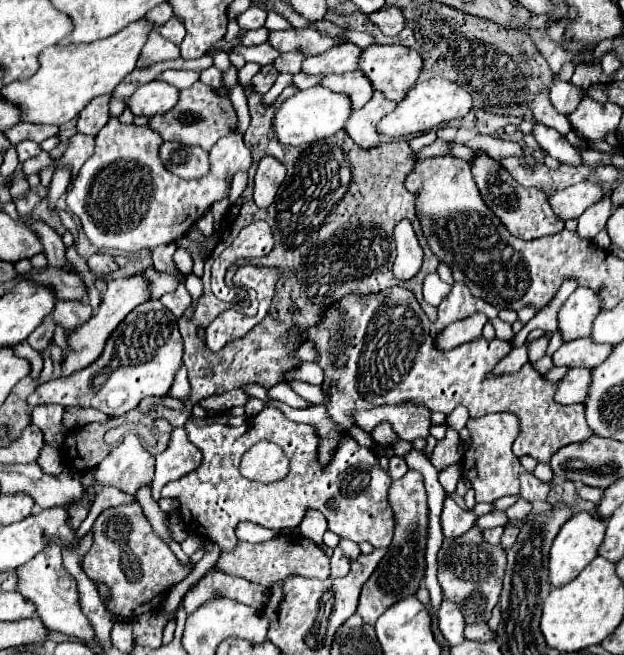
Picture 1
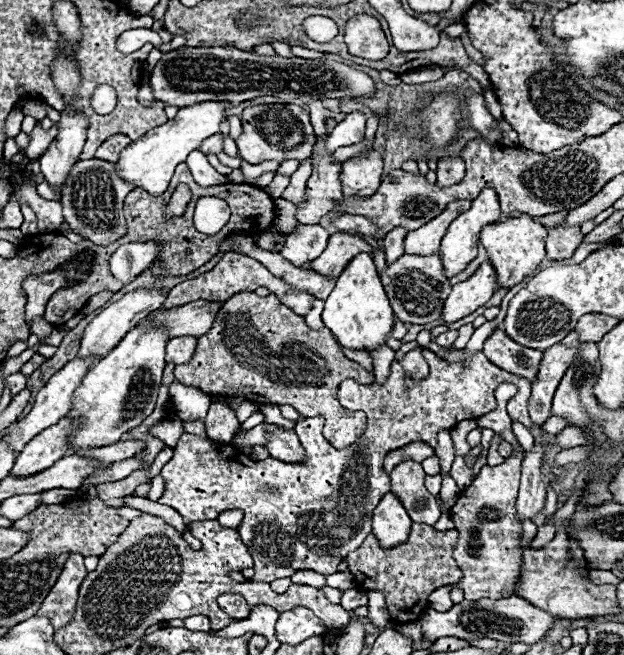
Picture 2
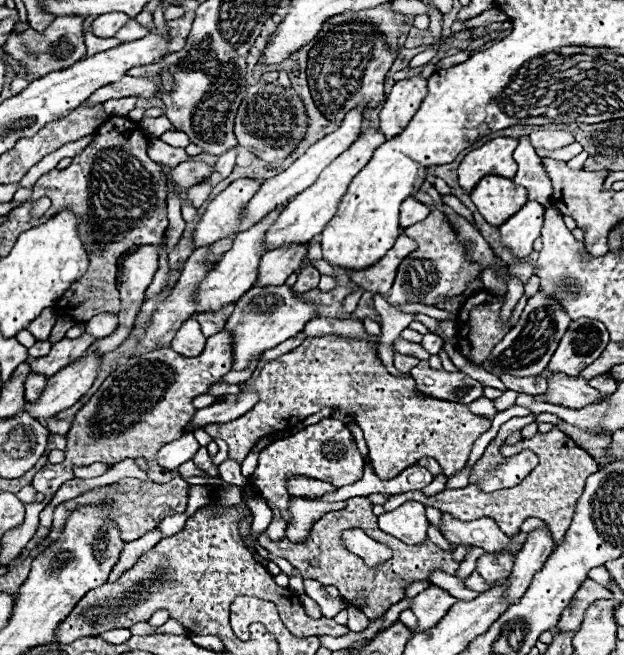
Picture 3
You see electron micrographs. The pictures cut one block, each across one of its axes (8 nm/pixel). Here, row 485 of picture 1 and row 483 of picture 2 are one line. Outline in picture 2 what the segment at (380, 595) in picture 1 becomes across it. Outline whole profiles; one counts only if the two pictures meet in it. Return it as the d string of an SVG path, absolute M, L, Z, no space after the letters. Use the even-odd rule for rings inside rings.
M414 460L400 462L392 474L392 492L402 500L404 508L408 510L410 518L420 524L434 526L440 518L440 508L436 496L432 496L424 488L424 470L422 464L416 464Z

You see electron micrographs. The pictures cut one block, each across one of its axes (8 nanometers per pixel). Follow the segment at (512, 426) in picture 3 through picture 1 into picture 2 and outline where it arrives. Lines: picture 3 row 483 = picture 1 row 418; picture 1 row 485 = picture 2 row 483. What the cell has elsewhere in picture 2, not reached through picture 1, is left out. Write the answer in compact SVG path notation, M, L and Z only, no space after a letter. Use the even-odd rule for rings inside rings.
M520 448L518 454L506 458L500 466L482 466L474 482L462 490L458 502L450 510L450 516L460 534L454 544L454 560L464 574L456 586L463 590L466 600L500 600L514 594L514 584L522 564L522 524L514 508L522 458L524 450Z

